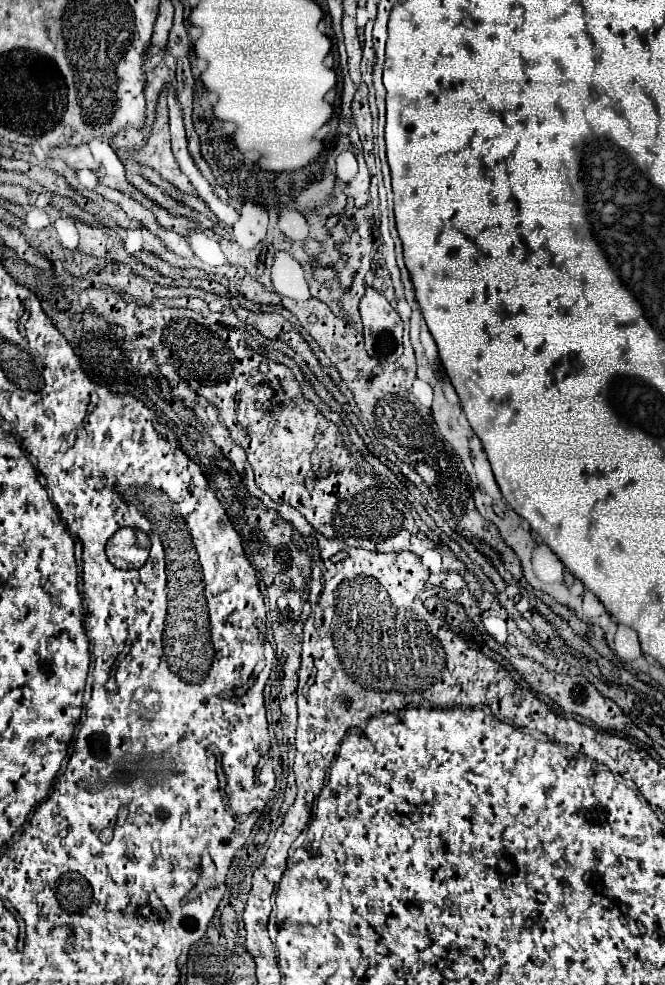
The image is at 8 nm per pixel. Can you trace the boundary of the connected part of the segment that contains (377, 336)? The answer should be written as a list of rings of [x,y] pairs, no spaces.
[[[366,289],[360,301],[366,351],[380,363],[396,363],[402,355],[402,319],[382,293]]]

